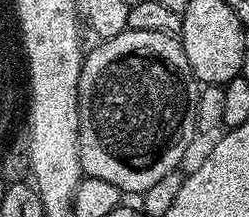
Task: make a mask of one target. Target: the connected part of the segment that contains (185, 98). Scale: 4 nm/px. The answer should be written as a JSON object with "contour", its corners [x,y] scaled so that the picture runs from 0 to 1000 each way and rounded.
{"contour":[[[502,138],[482,166],[450,166],[390,198],[398,212],[378,235],[349,244],[329,276],[329,327],[321,332],[321,387],[313,392],[313,512],[321,516],[321,576],[313,581],[313,714],[329,760],[329,797],[349,820],[386,829],[434,829],[434,848],[466,848],[466,866],[490,880],[494,899],[562,903],[610,848],[659,829],[659,811],[703,797],[719,779],[731,724],[747,687],[787,641],[787,461],[803,382],[783,359],[771,313],[755,295],[755,258],[739,258],[739,221],[727,189],[695,157],[659,147],[546,147]]]}

